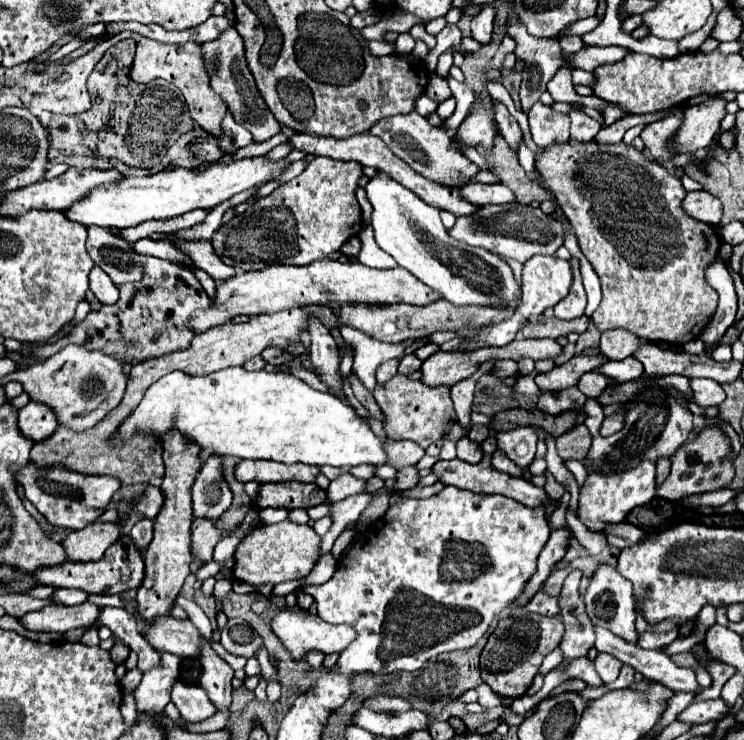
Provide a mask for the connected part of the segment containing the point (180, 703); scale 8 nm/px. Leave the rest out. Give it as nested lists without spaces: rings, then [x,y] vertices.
[[[176,682],[172,696],[172,704],[188,722],[202,722],[218,712],[218,708],[206,698],[206,692],[200,686],[186,686],[182,682]]]

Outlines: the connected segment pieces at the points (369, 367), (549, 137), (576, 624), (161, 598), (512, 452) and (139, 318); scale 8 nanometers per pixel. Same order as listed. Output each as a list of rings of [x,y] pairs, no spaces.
[[[338,322],[340,328],[340,336],[350,342],[356,348],[356,356],[354,356],[354,364],[352,364],[352,372],[362,380],[362,384],[372,392],[374,390],[377,380],[374,376],[376,368],[390,358],[400,358],[404,352],[404,344],[384,344],[380,340],[370,340],[366,334],[362,334],[356,328],[348,328],[344,326],[344,322]]]
[[[536,102],[528,112],[528,124],[532,140],[538,148],[546,148],[550,144],[564,144],[570,138],[570,118],[568,114],[554,112],[550,106]]]
[[[580,572],[568,574],[562,594],[558,596],[560,608],[562,608],[560,620],[566,626],[566,634],[560,644],[564,660],[582,658],[594,646],[594,626],[584,612],[584,600],[578,592],[580,578],[582,578]]]
[[[178,430],[166,438],[164,444],[164,482],[162,482],[162,494],[164,494],[164,506],[154,518],[154,538],[148,544],[144,552],[144,562],[146,562],[146,576],[142,586],[136,592],[136,602],[138,602],[138,614],[142,618],[158,618],[158,614],[170,616],[170,610],[174,606],[174,600],[178,598],[184,580],[190,574],[190,564],[192,564],[192,534],[190,534],[190,524],[194,520],[192,516],[192,498],[190,498],[190,488],[194,484],[194,478],[198,470],[202,468],[200,460],[200,446],[194,446],[194,442],[186,442]]]
[[[472,412],[471,424],[483,424],[490,432],[492,438],[496,438],[498,448],[502,452],[506,452],[506,456],[518,466],[522,468],[522,476],[526,480],[530,480],[532,475],[528,472],[528,464],[534,460],[536,456],[536,444],[538,444],[538,430],[536,428],[514,428],[514,430],[506,430],[506,432],[498,432],[491,426],[491,417],[482,413]]]
[[[146,258],[144,278],[134,284],[120,286],[120,298],[112,306],[102,306],[98,312],[90,312],[82,324],[78,324],[66,338],[56,344],[40,346],[28,352],[18,368],[44,362],[66,344],[82,344],[88,350],[102,350],[122,364],[138,364],[140,360],[158,358],[176,350],[186,350],[194,334],[186,328],[194,310],[208,310],[210,298],[190,270],[182,270],[160,258]]]

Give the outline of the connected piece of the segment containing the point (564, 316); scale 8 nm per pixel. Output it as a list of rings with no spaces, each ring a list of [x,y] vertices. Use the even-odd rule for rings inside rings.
[[[572,258],[570,260],[572,268],[574,268],[574,282],[572,288],[568,292],[566,298],[562,298],[556,306],[554,306],[554,316],[560,320],[574,320],[578,316],[584,314],[586,308],[586,294],[582,288],[582,278],[580,278],[580,270],[578,270],[578,260]]]

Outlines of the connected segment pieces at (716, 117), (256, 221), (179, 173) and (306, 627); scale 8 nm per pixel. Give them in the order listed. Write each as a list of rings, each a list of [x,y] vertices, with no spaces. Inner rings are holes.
[[[720,96],[688,106],[684,110],[684,122],[672,142],[678,154],[692,154],[698,148],[706,148],[720,132],[720,122],[726,114],[726,100]]]
[[[314,158],[298,178],[282,184],[270,196],[256,200],[244,214],[234,216],[228,224],[222,224],[212,236],[214,252],[222,258],[224,264],[234,266],[238,272],[250,272],[250,270],[258,270],[270,264],[302,266],[314,260],[328,258],[328,254],[338,252],[340,246],[352,236],[356,236],[364,226],[362,210],[354,194],[354,190],[358,188],[360,176],[362,176],[362,166],[358,162]]]
[[[252,156],[230,164],[216,162],[206,170],[178,168],[146,178],[122,178],[122,182],[114,182],[114,186],[98,186],[96,190],[90,190],[86,198],[74,202],[74,206],[66,208],[64,214],[82,226],[104,228],[128,228],[146,220],[168,220],[190,210],[214,208],[238,192],[262,186],[270,180],[278,180],[288,170],[288,166],[290,162],[286,158],[270,160],[268,156]]]
[[[282,608],[280,612],[274,614],[270,620],[272,632],[282,640],[286,650],[294,660],[302,660],[308,652],[322,652],[322,654],[332,654],[332,652],[342,652],[354,638],[356,630],[346,624],[328,624],[322,618],[312,618],[308,610],[294,610],[294,608]]]

